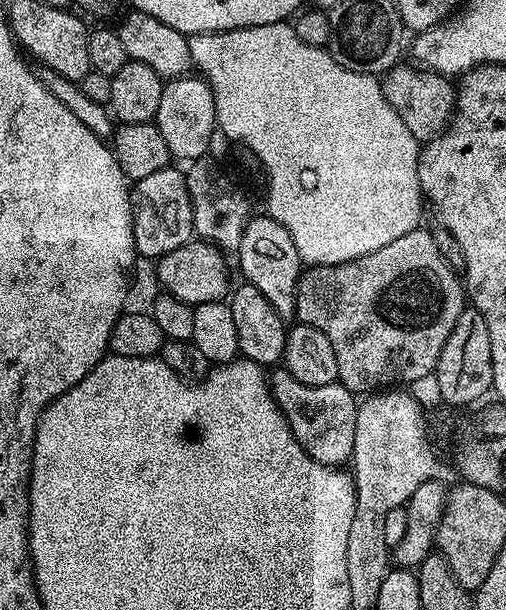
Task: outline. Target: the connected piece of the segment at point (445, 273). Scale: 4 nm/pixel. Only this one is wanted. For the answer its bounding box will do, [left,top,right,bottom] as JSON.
[296,226,467,394]

